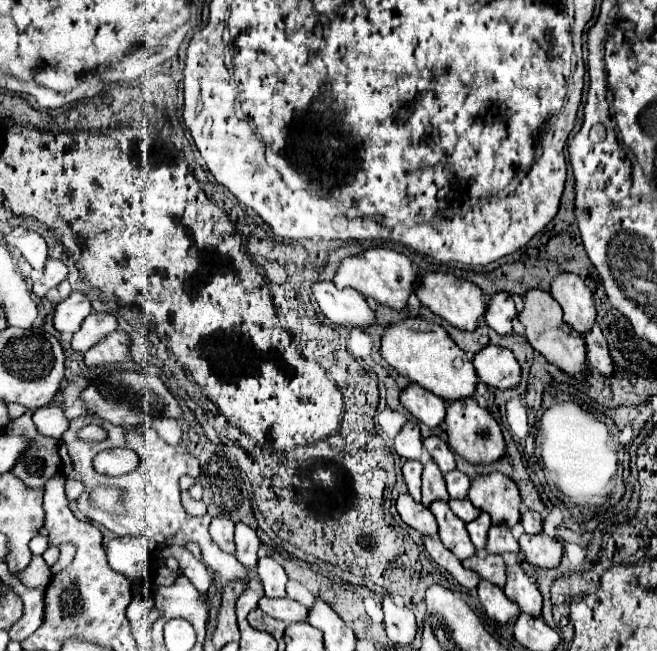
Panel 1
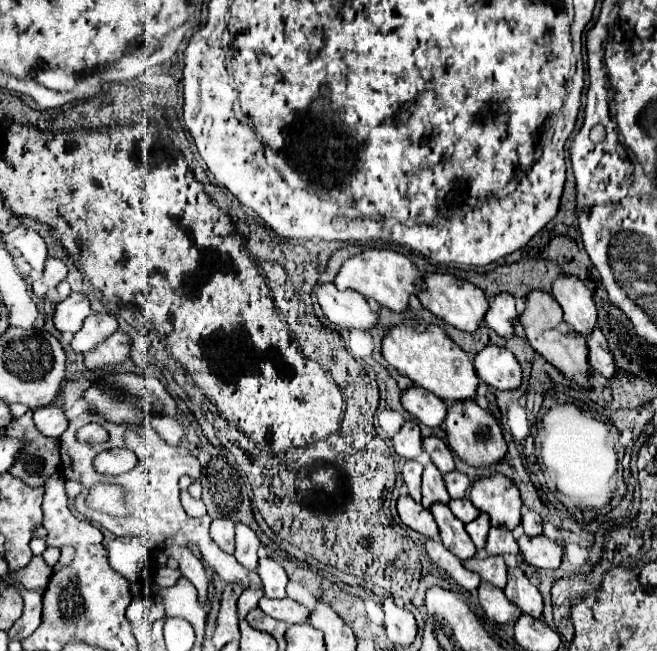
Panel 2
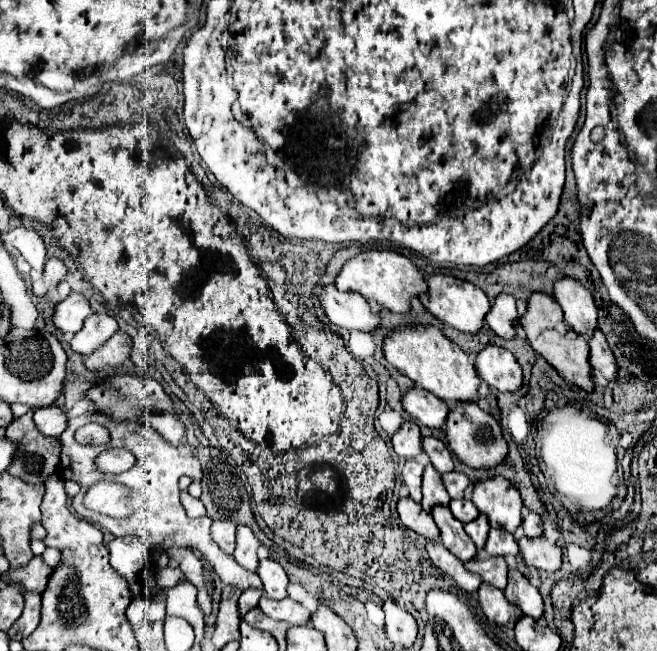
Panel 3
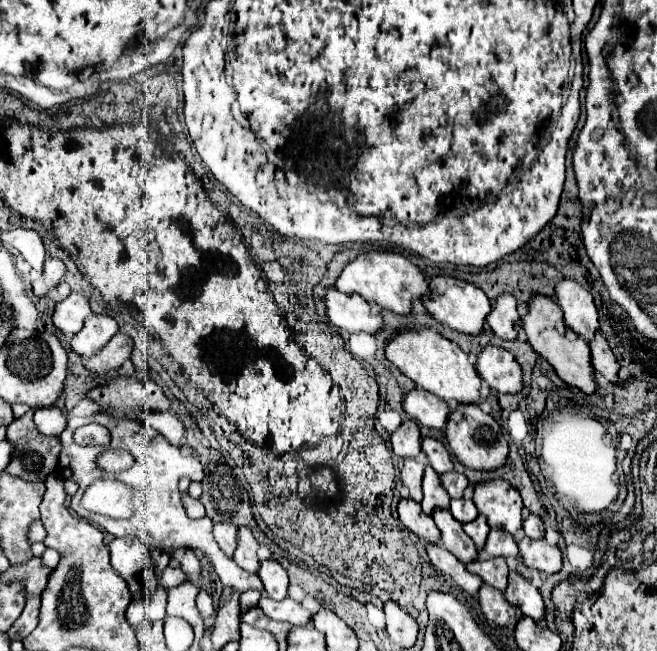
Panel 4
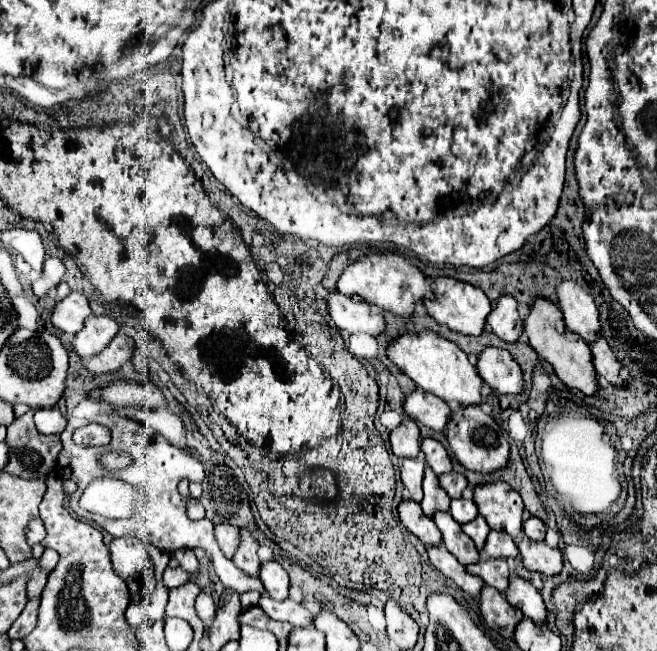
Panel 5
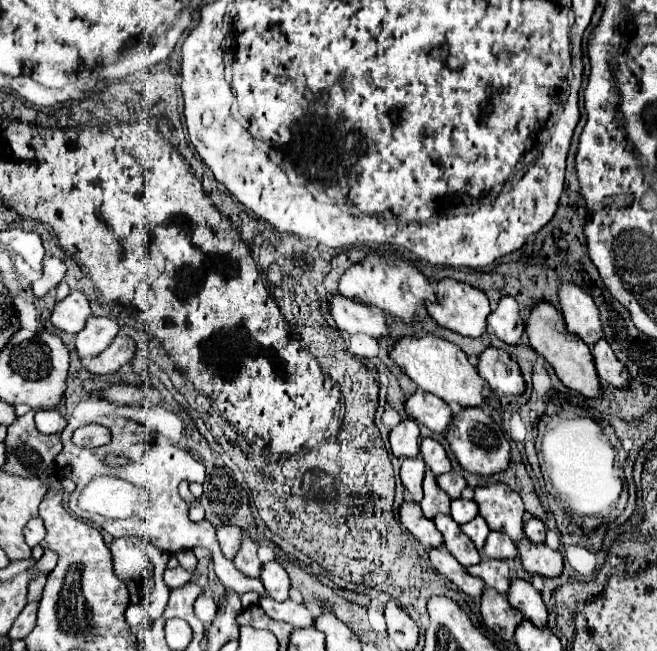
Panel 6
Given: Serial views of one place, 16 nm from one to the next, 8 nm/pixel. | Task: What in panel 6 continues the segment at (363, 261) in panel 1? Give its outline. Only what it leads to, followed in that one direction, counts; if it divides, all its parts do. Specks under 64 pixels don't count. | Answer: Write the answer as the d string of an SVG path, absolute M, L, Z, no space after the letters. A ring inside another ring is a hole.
M368 256L364 262L348 268L340 280L340 294L360 304L376 306L382 312L400 318L404 324L414 322L418 308L422 308L426 300L436 302L436 292L430 280L420 274L410 262L396 256Z

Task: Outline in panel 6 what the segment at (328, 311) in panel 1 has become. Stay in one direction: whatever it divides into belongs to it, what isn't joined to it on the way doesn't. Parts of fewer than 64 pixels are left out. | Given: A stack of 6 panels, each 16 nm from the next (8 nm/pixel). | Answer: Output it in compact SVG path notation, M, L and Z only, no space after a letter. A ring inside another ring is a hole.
M334 296L330 300L330 312L336 326L348 334L368 334L372 338L384 338L390 334L384 312L364 308L364 304L356 304L346 296Z

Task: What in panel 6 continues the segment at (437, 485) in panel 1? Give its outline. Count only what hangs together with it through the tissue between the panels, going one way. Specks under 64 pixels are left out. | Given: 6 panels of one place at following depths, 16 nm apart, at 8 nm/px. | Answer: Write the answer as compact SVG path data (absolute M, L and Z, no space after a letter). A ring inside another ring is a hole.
M426 470L424 478L424 498L420 502L420 508L428 520L434 520L436 514L450 514L450 498L436 488L436 476Z

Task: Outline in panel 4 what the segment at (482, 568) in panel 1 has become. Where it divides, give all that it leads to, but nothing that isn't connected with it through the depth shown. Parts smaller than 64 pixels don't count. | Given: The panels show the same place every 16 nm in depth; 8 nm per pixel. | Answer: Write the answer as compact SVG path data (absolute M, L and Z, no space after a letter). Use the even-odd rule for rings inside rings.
M482 558L466 564L466 570L478 574L486 584L492 584L500 592L504 592L508 586L508 566L504 558Z

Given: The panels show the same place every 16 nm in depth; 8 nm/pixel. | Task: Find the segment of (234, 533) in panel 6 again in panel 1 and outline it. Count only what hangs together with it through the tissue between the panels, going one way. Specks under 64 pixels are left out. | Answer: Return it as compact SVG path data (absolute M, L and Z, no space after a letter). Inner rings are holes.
M214 518L210 524L210 536L228 554L234 554L234 522L228 518Z

